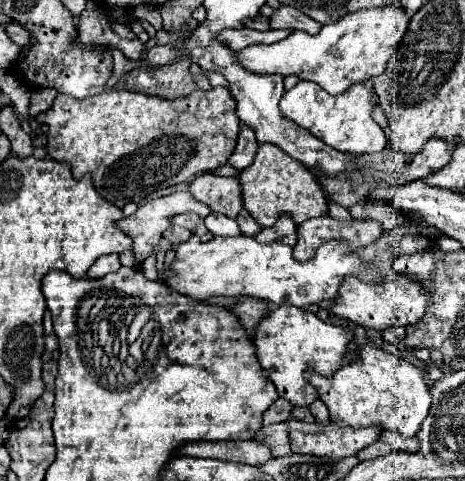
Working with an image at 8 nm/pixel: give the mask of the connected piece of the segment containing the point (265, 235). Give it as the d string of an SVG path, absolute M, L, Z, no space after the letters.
M280 216L280 220L276 222L276 226L272 228L264 228L258 236L256 236L258 242L262 244L270 244L270 242L282 242L282 244L288 244L288 246L296 246L296 226L292 222L290 216Z

